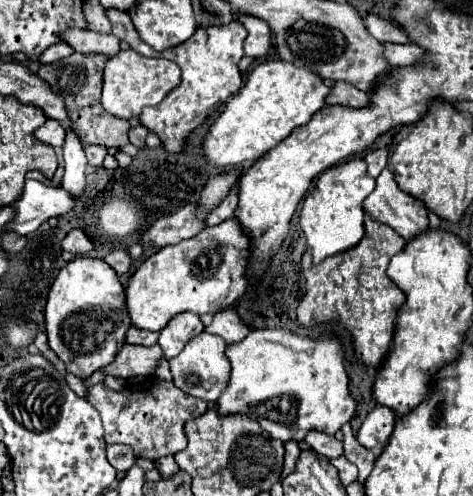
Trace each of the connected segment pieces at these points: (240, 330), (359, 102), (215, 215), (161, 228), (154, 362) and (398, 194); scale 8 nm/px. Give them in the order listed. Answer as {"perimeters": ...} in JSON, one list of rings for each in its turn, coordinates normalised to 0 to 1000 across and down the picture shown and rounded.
{"perimeters":[[[[467,625],[467,629],[459,629],[450,649],[433,665],[467,677],[480,694],[497,694],[497,690],[514,685],[522,677],[522,669],[526,669],[526,661],[505,645],[497,625]]],[[[712,165],[704,177],[700,194],[691,198],[691,210],[717,210],[717,214],[738,214],[738,218],[772,218],[784,210],[780,190],[734,169],[734,165]]],[[[501,375],[484,387],[484,395],[438,435],[438,456],[455,456],[455,452],[467,452],[471,444],[484,444],[484,440],[493,440],[493,427],[497,427],[497,419],[501,419],[501,407],[505,407],[505,399],[501,399]]],[[[391,415],[370,431],[345,435],[323,448],[298,472],[298,496],[311,500],[345,500],[349,492],[374,492],[383,484],[416,476],[433,460],[433,448],[412,440],[412,415]]],[[[264,694],[247,722],[218,742],[226,754],[252,758],[252,762],[277,762],[277,758],[319,758],[328,754],[328,742],[336,738],[336,726],[345,722],[345,706],[336,694],[307,702],[307,698],[273,698]]],[[[814,339],[801,351],[797,375],[772,399],[767,415],[776,431],[827,456],[844,476],[856,480],[856,488],[907,464],[907,440],[899,415],[839,375],[822,339]]]]}

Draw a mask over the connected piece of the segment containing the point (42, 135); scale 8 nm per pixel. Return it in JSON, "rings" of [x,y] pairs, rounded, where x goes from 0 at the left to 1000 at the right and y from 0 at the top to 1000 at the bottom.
{"rings":[[[99,242],[91,254],[82,254],[74,262],[74,278],[104,290],[104,294],[133,294],[133,282],[137,282],[137,262],[129,258],[125,246],[116,242]]]}

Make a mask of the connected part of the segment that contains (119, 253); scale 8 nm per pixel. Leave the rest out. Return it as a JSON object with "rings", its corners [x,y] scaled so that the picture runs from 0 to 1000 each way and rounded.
{"rings":[[[239,504],[230,508],[222,520],[218,520],[230,536],[243,540],[247,552],[268,552],[273,548],[273,536],[277,536],[277,520],[264,504]]]}

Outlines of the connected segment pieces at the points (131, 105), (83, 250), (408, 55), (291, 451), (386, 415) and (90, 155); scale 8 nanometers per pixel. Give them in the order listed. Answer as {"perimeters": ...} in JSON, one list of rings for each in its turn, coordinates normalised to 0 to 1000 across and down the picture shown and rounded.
{"perimeters":[[[[256,101],[226,121],[218,145],[218,218],[247,238],[294,234],[307,214],[336,210],[383,165],[383,141],[370,125],[349,117],[307,117],[285,101]]],[[[150,464],[137,480],[133,480],[133,504],[142,504],[142,508],[150,508],[150,512],[159,512],[159,516],[175,516],[175,512],[184,512],[184,508],[192,508],[201,496],[197,496],[197,488],[180,476],[180,468],[175,464]]],[[[810,89],[810,93],[814,93],[810,109],[831,137],[873,133],[877,125],[886,125],[886,117],[894,117],[894,101],[886,101],[886,93],[877,89]]],[[[611,887],[603,891],[603,935],[598,935],[598,956],[594,964],[603,964],[607,956],[615,956],[615,948],[624,948],[624,931],[628,931],[628,919],[632,919],[632,899],[624,887]]],[[[793,819],[772,851],[763,855],[759,871],[751,875],[755,891],[776,903],[776,907],[789,907],[789,903],[814,903],[827,871],[831,871],[831,859],[835,859],[835,835],[827,835],[831,827],[822,823],[810,823],[810,819]]],[[[184,294],[180,298],[180,310],[184,310],[184,323],[192,335],[214,335],[218,331],[218,319],[226,310],[226,298],[222,294]]]]}

